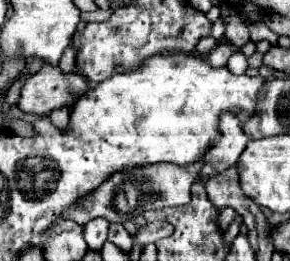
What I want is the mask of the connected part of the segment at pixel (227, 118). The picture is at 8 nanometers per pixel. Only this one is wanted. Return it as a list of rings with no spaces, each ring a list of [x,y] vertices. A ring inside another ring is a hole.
[[[225,114],[221,118],[221,138],[213,144],[213,148],[203,158],[205,166],[201,170],[201,176],[215,176],[235,166],[247,142],[249,138],[245,136],[241,122],[235,116]]]

